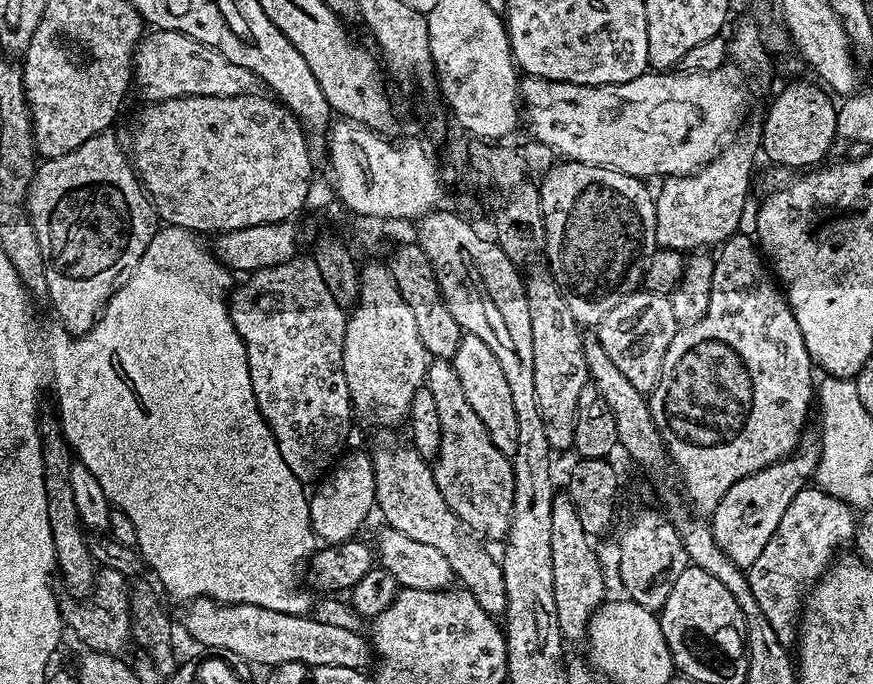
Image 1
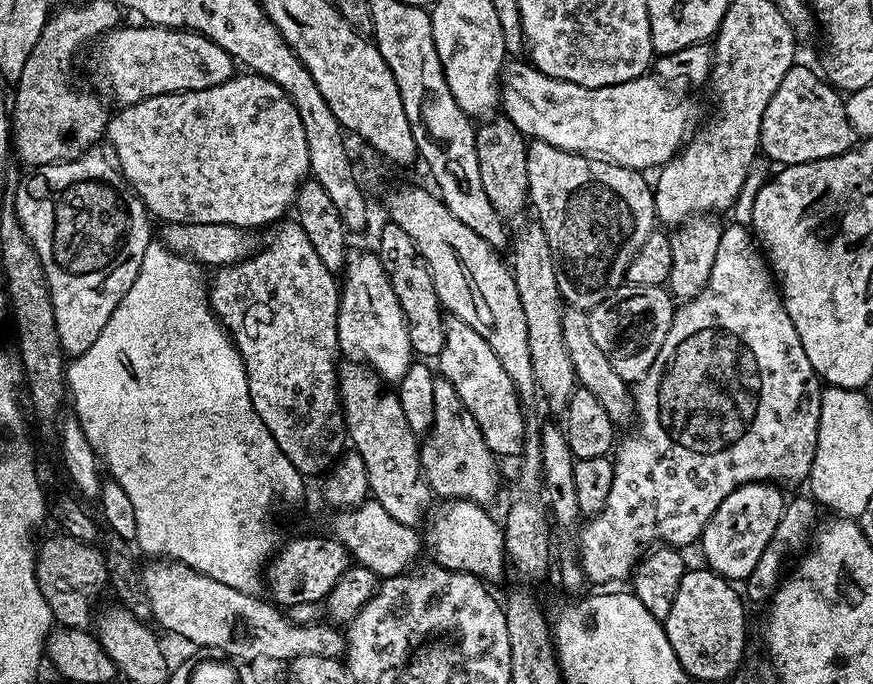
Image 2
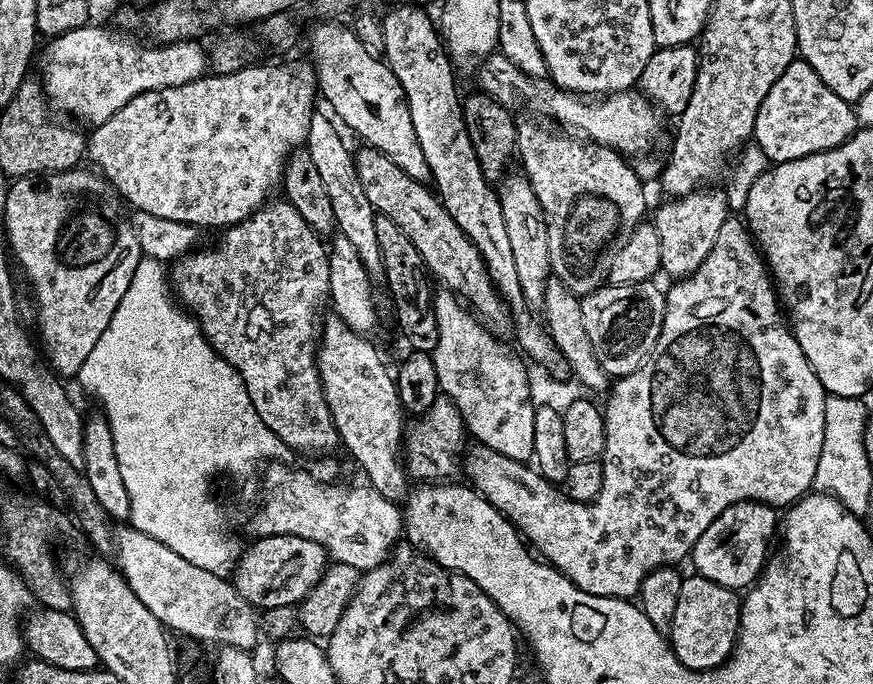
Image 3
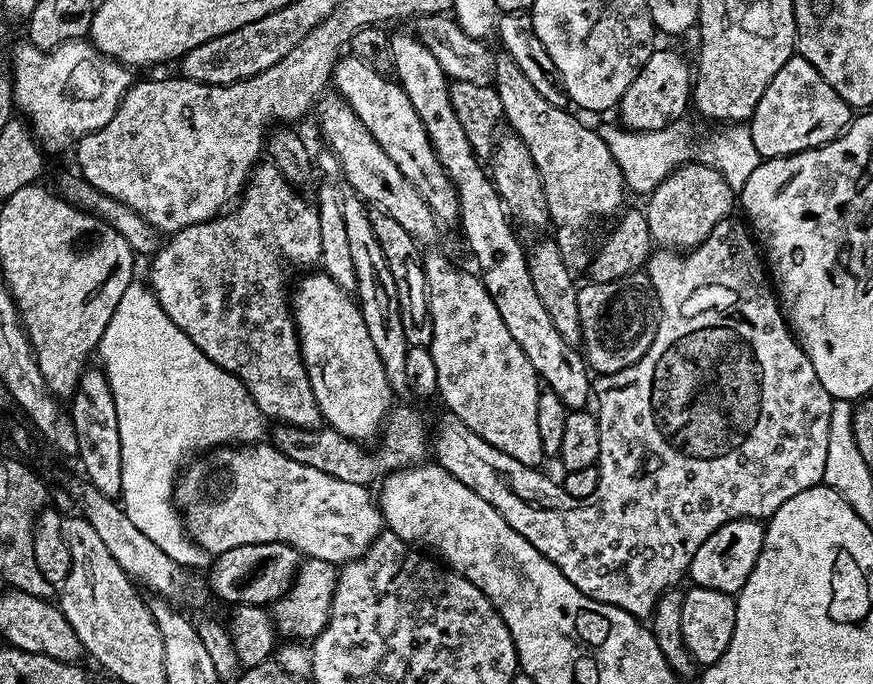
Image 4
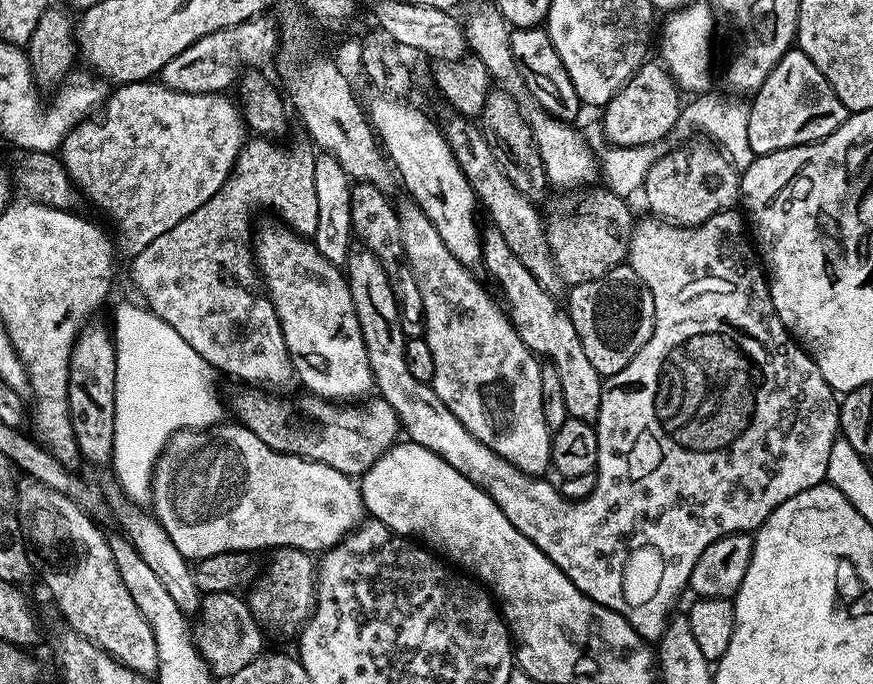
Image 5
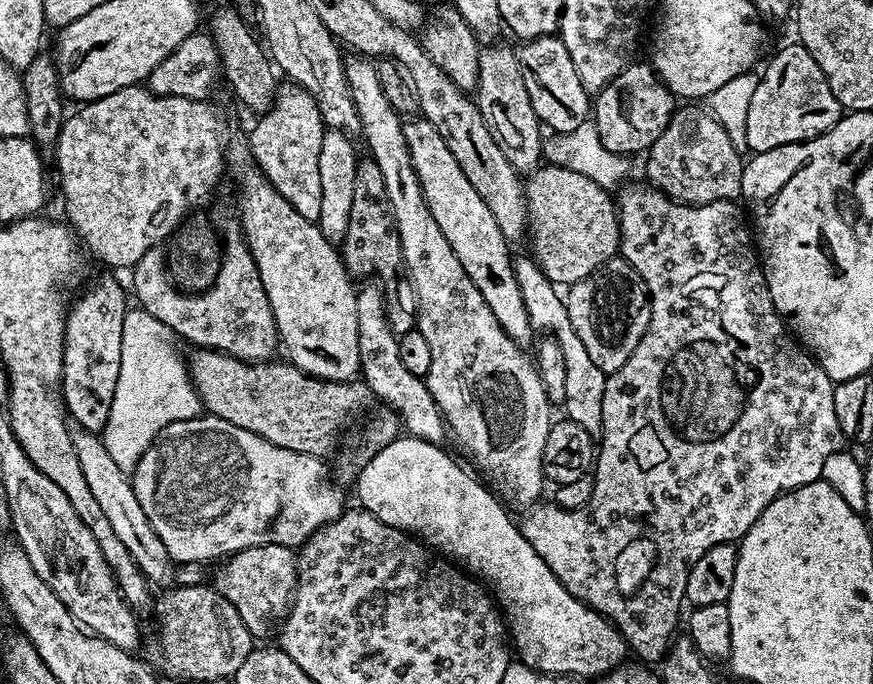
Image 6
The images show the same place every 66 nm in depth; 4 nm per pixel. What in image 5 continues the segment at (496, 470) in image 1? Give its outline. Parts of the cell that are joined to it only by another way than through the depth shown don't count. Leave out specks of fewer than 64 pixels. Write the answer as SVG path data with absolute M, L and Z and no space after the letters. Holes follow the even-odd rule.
M240 386L230 400L230 412L232 412L237 421L249 428L270 450L275 452L285 452L291 456L301 456L303 460L313 460L322 466L334 466L342 474L353 478L363 476L382 454L387 452L393 444L401 439L402 429L398 414L394 414L394 406L390 402L379 398L368 398L363 402L352 402L347 406L341 406L339 403L331 400L321 400L319 396L304 394L300 400L300 408L295 408L292 404L287 404L284 400L279 400L279 395L269 394L265 389L259 386Z

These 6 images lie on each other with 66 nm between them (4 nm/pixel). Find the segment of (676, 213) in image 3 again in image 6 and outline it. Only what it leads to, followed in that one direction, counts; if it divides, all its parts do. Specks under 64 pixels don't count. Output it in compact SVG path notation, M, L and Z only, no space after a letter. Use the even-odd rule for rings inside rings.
M677 107L662 134L646 153L648 176L655 187L682 204L709 204L719 200L736 200L745 161L741 149L730 142L730 134L711 111Z

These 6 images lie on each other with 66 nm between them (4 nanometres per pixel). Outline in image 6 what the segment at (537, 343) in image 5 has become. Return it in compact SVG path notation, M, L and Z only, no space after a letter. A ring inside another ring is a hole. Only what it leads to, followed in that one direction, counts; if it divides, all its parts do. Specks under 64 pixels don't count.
M513 259L512 269L516 275L518 286L522 290L522 302L526 302L526 314L530 318L533 329L548 328L556 337L562 350L562 358L566 360L566 398L562 405L563 415L569 420L578 422L582 430L596 434L602 426L602 394L606 390L606 374L594 366L590 354L586 354L586 346L582 346L582 338L574 334L574 326L570 326L570 314L563 295L558 293L557 285L550 283L546 274L536 264L535 259Z

